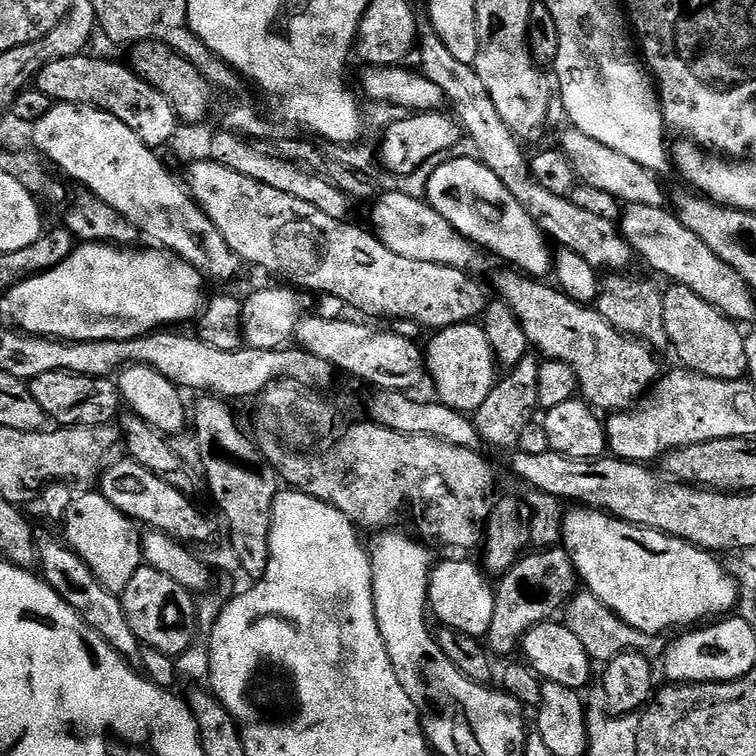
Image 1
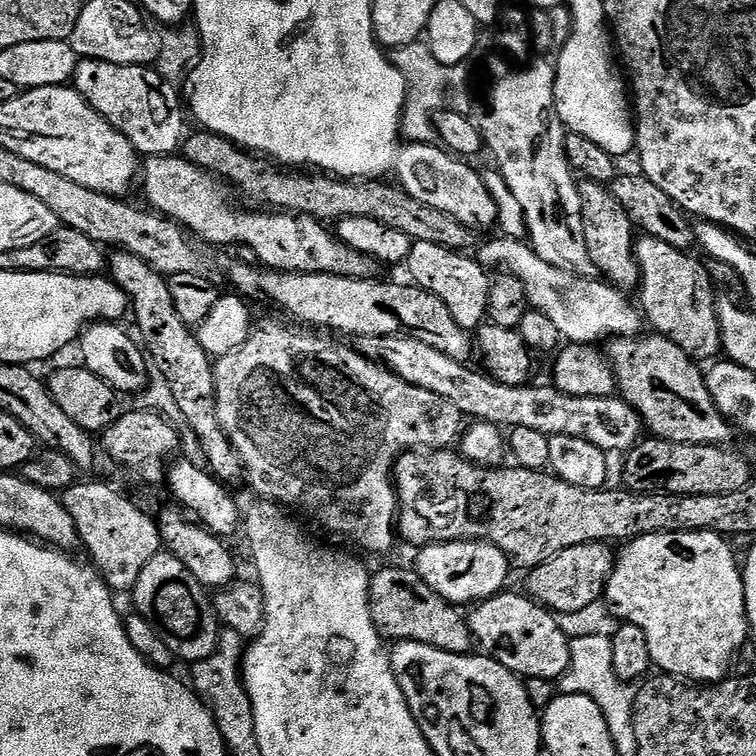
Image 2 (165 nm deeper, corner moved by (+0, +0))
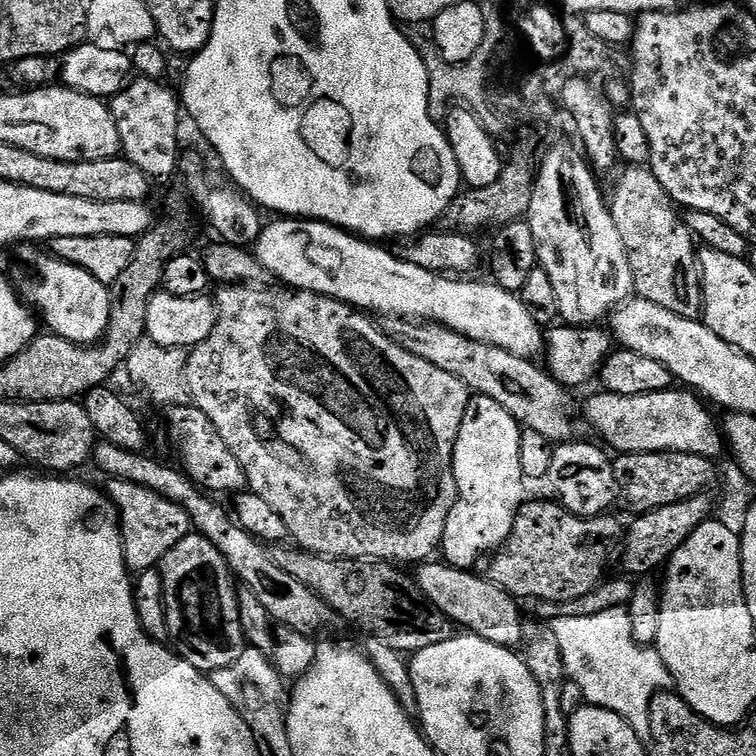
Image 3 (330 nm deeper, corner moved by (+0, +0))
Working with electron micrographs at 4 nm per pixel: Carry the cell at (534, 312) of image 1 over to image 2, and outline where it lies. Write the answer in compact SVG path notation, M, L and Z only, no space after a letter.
M644 335L617 336L607 341L606 355L616 374L619 399L636 411L643 427L647 431L649 428L655 439L679 444L731 445L734 429L718 410L701 365L665 336Z

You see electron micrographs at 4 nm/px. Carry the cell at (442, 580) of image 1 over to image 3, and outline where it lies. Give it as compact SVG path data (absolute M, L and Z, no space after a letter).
M476 394L469 399L466 414L462 414L462 426L458 430L458 438L454 442L452 469L456 483L456 501L446 518L446 530L440 540L443 563L451 564L454 568L475 569L475 564L484 555L487 557L495 553L511 534L512 524L525 499L525 478L522 474L522 464L518 462L521 431L519 422L501 404L494 402L494 398Z

